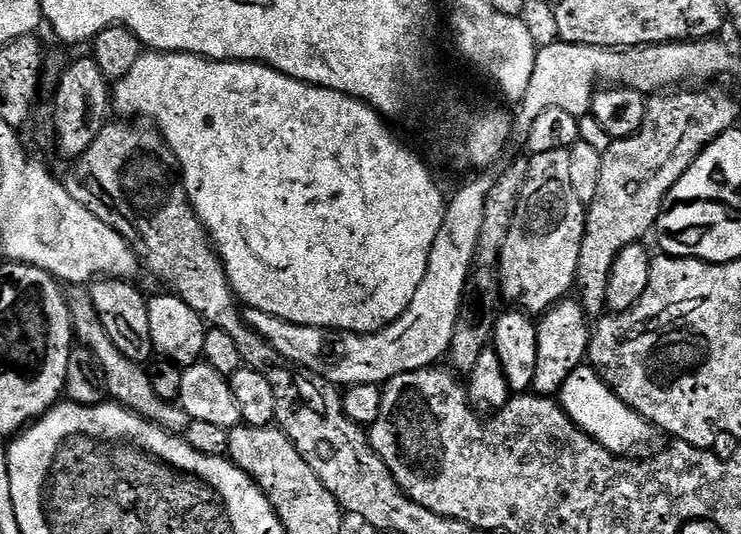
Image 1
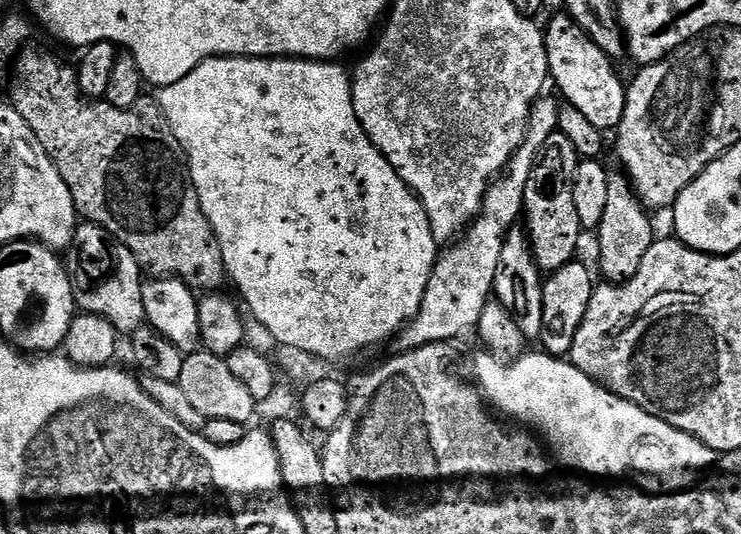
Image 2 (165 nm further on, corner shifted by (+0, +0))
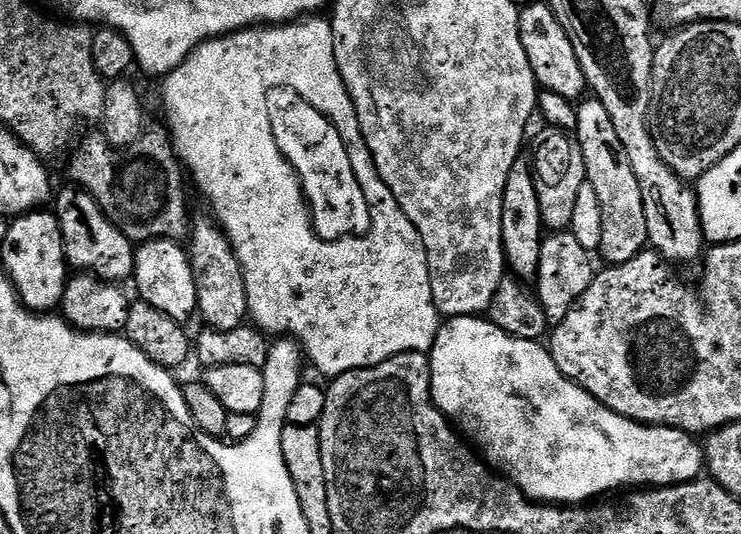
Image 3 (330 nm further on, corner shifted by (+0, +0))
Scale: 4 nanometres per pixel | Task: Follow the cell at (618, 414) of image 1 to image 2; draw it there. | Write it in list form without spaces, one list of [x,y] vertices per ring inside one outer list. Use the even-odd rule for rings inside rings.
[[[480,350],[472,364],[472,372],[476,375],[475,383],[485,401],[493,409],[501,408],[506,415],[529,424],[524,425],[529,429],[537,428],[532,430],[539,433],[546,444],[548,439],[547,447],[556,451],[557,458],[566,467],[577,468],[588,476],[649,476],[650,479],[656,480],[657,486],[660,487],[657,489],[680,490],[693,483],[692,475],[695,472],[710,467],[712,463],[713,467],[717,463],[717,453],[702,443],[697,436],[678,430],[660,416],[650,414],[637,404],[631,404],[608,389],[601,388],[596,381],[582,374],[582,370],[578,370],[567,359],[549,356],[543,350],[535,351],[518,356],[507,364],[501,357],[494,356],[487,350]]]

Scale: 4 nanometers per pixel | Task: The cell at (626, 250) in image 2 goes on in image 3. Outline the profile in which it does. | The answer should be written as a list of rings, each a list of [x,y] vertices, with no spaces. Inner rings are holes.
[[[584,98],[579,101],[576,114],[574,135],[582,146],[582,158],[586,162],[588,175],[586,182],[594,186],[602,206],[602,242],[598,252],[608,259],[609,265],[625,264],[645,251],[648,244],[642,186],[638,186],[638,178],[634,178],[634,166],[630,166],[630,158],[626,158],[626,150],[614,131],[614,121],[610,119],[606,106],[602,106],[602,102],[595,98]]]

